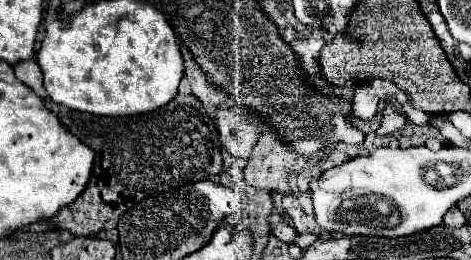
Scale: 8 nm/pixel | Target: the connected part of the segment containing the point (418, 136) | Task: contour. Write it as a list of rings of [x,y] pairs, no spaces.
[[[407,121],[405,123],[405,133],[409,133],[411,131],[411,143],[401,143],[401,147],[417,147],[417,145],[423,145],[429,137],[437,137],[437,139],[441,139],[443,143],[445,143],[445,139],[441,137],[441,133],[439,133],[439,129],[437,127],[433,127],[433,125],[413,125],[411,121]]]

